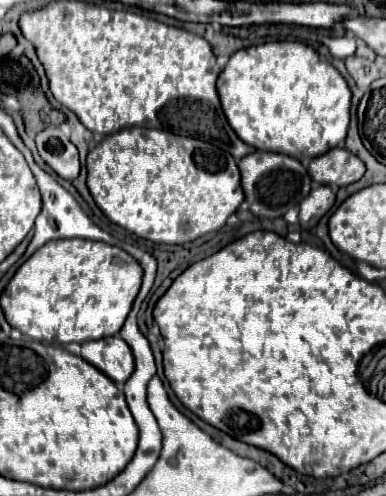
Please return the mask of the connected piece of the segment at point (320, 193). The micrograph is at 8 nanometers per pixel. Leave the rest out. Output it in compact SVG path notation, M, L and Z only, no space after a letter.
M319 185L311 189L311 193L301 201L299 211L299 225L303 231L309 231L319 223L319 219L333 207L335 193L327 185Z

